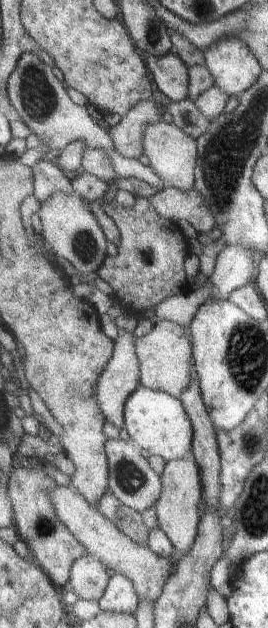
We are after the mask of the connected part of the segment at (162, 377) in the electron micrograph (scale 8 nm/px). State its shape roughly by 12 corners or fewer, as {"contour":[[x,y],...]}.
{"contour":[[163,320],[135,342],[141,384],[180,398],[195,361],[190,330]]}

